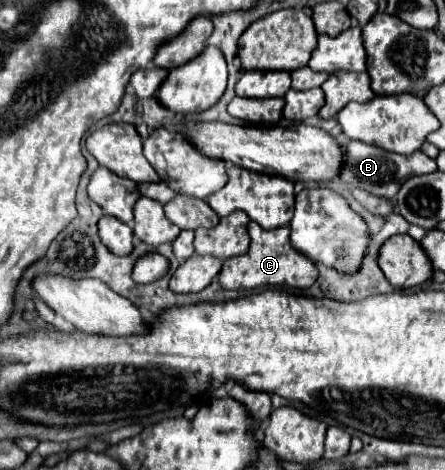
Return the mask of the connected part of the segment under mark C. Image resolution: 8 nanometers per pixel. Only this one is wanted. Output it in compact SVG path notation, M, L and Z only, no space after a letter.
M249 222L249 236L251 236L251 248L247 254L227 258L223 260L223 268L219 272L219 282L225 290L253 290L253 288L267 288L267 286L279 286L279 288L309 288L317 280L319 272L315 264L305 258L303 254L297 254L297 250L289 244L289 226L265 230L257 222Z

